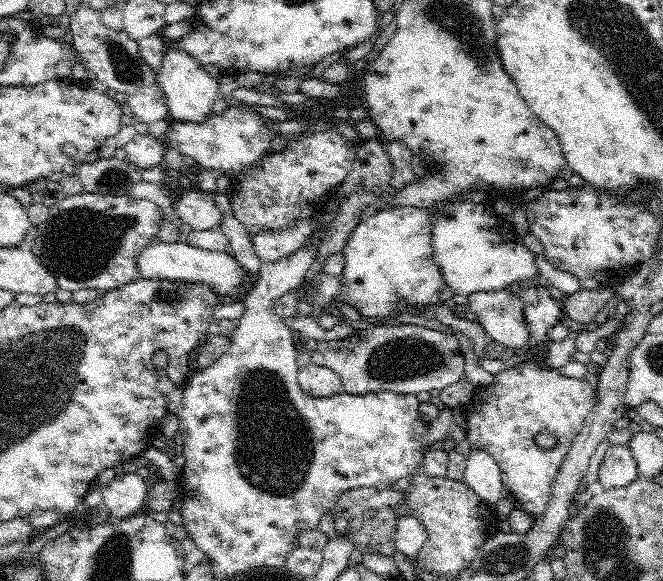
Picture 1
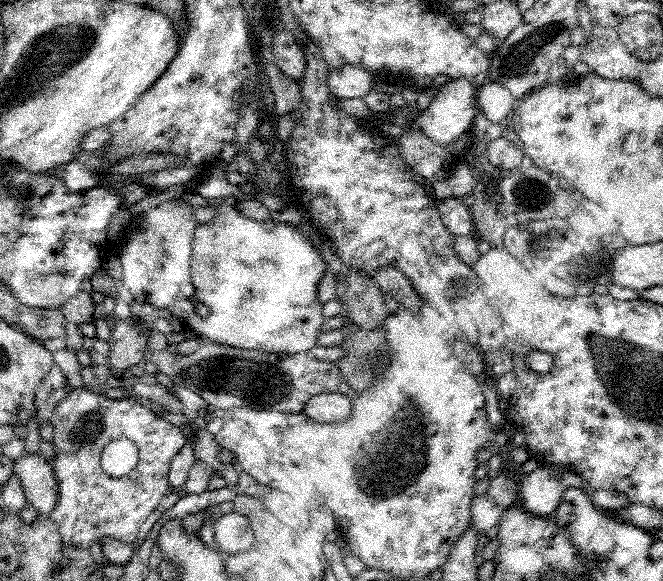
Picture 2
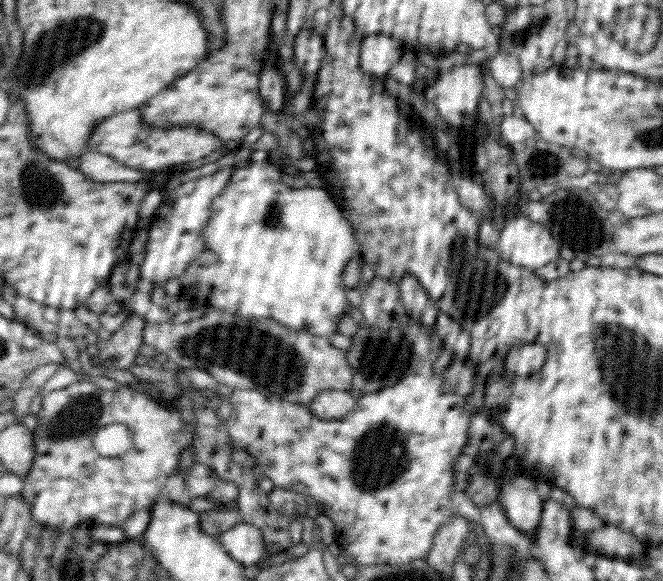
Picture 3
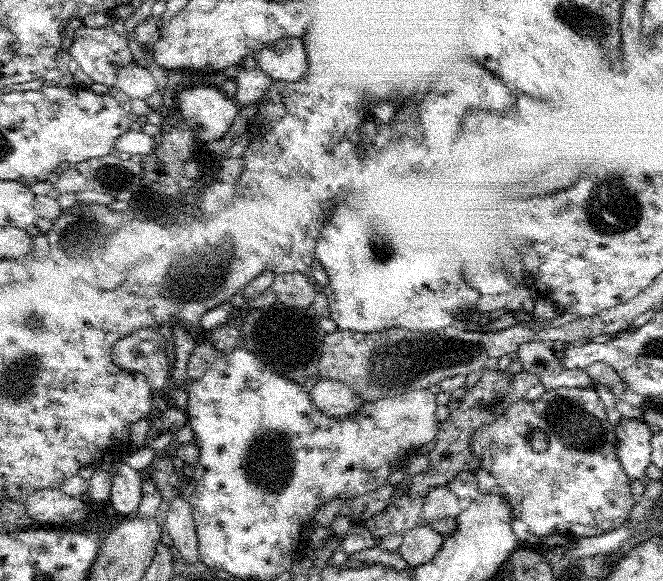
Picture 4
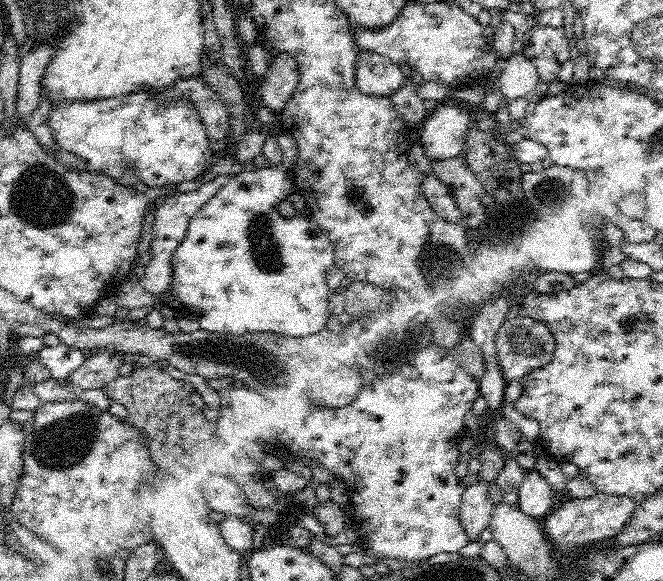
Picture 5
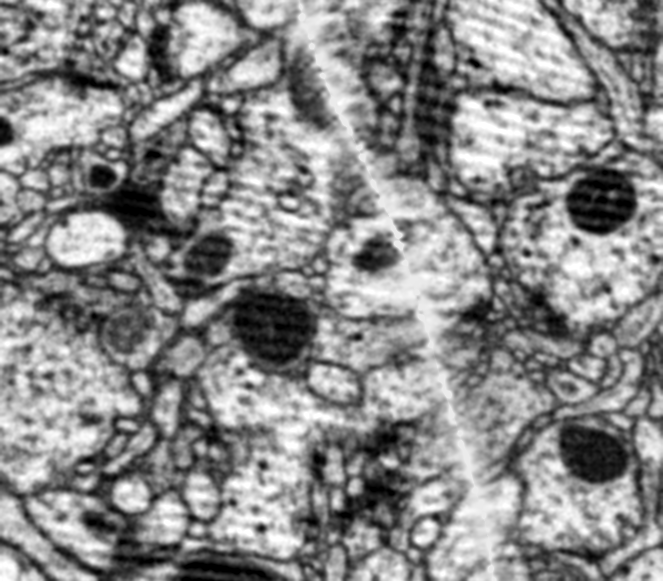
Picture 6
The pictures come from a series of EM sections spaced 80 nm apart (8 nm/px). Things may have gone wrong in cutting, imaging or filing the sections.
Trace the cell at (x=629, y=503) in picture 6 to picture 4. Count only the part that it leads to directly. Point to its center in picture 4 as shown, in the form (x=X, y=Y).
(x=578, y=489)

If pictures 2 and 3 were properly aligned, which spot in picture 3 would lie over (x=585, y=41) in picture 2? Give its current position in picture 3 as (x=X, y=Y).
(x=580, y=35)

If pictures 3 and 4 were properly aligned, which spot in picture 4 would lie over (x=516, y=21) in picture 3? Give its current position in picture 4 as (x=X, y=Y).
(x=123, y=44)

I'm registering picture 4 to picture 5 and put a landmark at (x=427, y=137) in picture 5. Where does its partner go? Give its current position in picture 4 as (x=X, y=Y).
(x=231, y=121)

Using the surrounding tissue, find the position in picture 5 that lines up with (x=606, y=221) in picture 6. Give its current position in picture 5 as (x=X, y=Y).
(x=39, y=220)

